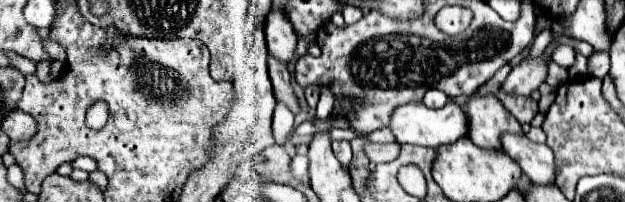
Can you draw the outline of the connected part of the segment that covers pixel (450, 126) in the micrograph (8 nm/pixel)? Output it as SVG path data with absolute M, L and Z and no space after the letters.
M447 101L447 105L441 109L429 109L425 107L425 103L407 103L407 105L399 105L395 113L391 113L389 129L393 131L395 141L401 145L409 143L423 147L439 147L467 135L467 117L463 115L461 107L451 101Z

